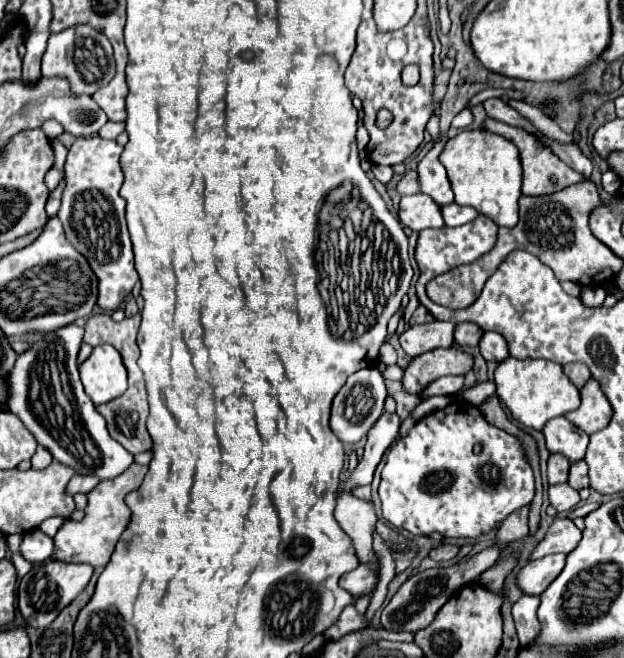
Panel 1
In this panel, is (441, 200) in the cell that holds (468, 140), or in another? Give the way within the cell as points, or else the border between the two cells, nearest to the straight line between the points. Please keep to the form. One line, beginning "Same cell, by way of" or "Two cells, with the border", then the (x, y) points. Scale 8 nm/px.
Two cells, with the border (450, 138), (441, 153), (440, 162), (442, 162), (447, 170), (455, 201)

